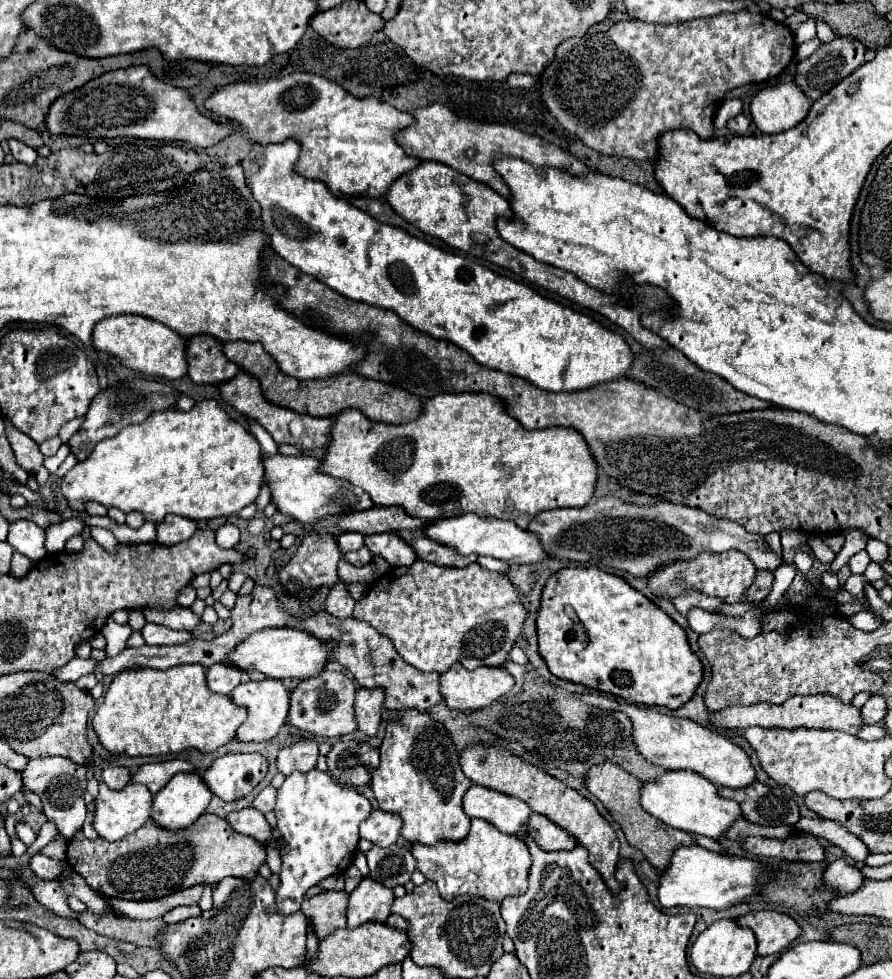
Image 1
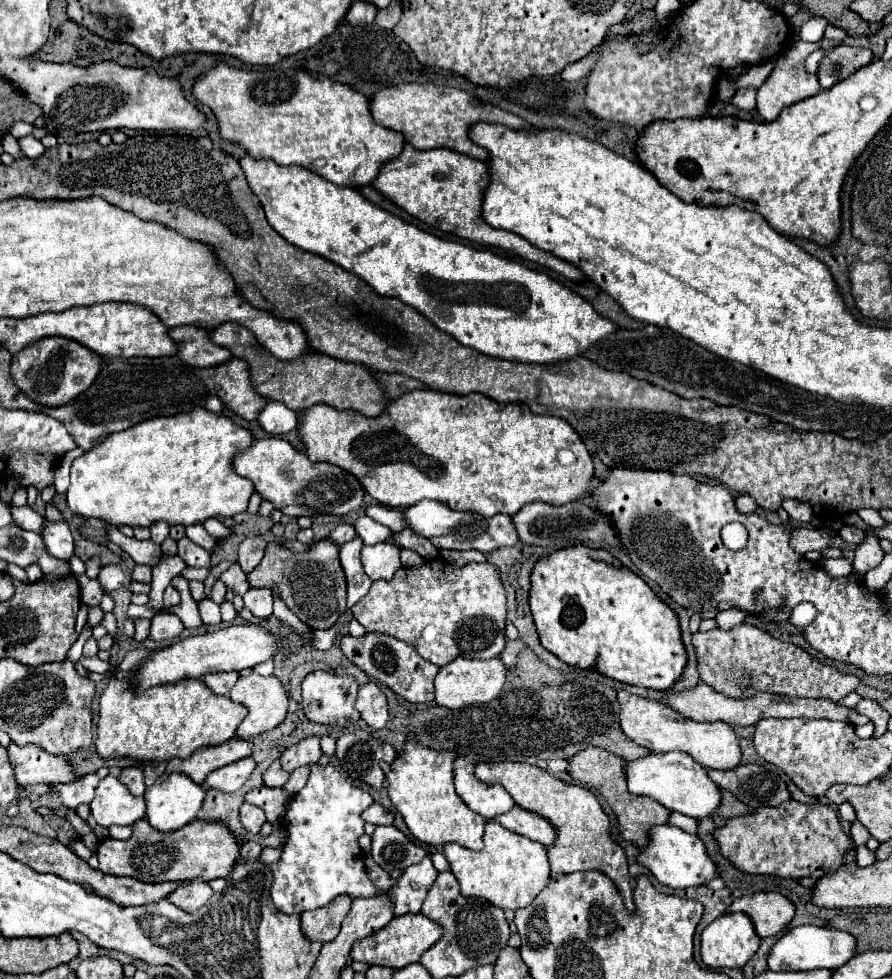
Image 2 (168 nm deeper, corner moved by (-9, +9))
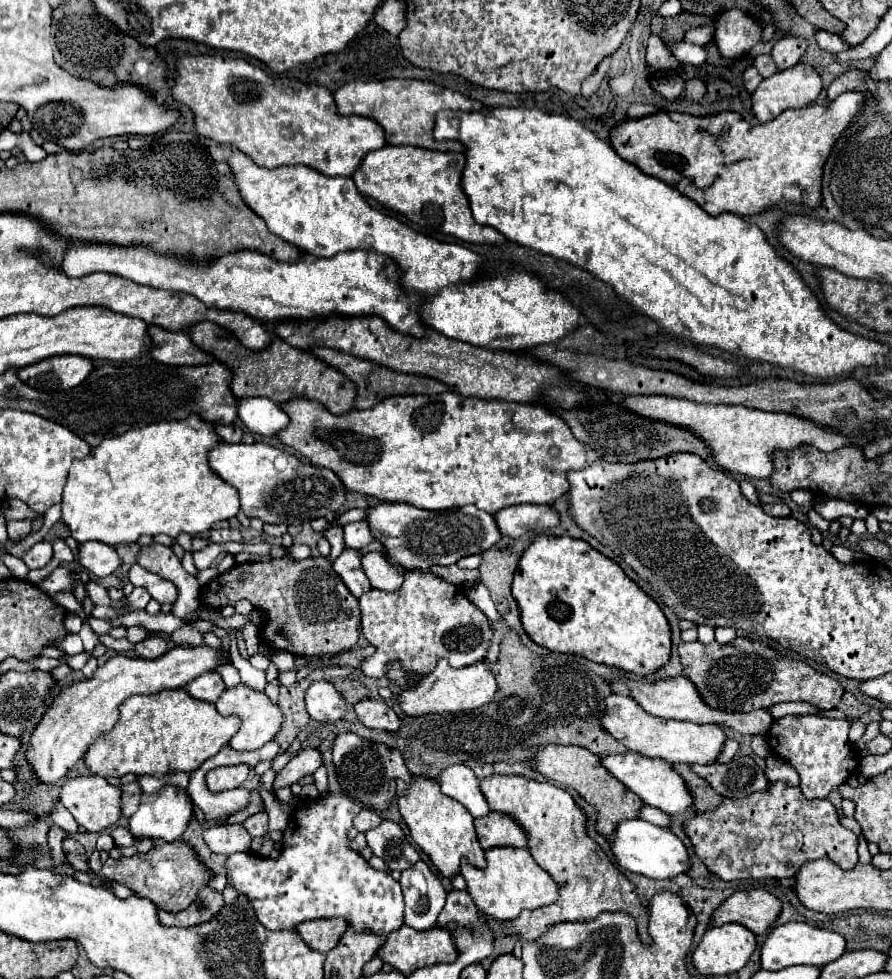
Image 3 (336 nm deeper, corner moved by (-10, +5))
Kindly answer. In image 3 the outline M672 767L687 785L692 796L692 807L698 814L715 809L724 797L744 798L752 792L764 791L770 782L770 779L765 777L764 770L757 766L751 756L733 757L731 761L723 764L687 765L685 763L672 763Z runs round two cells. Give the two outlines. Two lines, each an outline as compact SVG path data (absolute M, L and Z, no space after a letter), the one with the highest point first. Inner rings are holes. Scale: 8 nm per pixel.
M751 756L733 757L723 764L693 764L690 767L711 785L712 791L724 797L744 798L752 792L764 791L770 782Z
M672 763L674 772L678 772L687 785L688 791L692 796L692 807L698 813L705 813L715 809L720 804L724 796L712 791L711 785L707 784L701 776L691 770L690 765L685 763Z

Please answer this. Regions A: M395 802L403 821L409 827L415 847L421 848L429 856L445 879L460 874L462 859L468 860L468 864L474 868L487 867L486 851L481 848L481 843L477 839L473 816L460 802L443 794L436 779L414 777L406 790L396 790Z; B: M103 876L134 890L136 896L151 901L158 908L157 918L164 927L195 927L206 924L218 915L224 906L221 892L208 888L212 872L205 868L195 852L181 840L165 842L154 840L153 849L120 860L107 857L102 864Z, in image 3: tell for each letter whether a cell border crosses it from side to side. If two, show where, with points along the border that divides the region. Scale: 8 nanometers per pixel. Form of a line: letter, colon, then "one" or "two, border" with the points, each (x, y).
A: one
B: two, border (207, 886), (204, 885), (196, 893), (193, 901), (181, 911), (158, 911)

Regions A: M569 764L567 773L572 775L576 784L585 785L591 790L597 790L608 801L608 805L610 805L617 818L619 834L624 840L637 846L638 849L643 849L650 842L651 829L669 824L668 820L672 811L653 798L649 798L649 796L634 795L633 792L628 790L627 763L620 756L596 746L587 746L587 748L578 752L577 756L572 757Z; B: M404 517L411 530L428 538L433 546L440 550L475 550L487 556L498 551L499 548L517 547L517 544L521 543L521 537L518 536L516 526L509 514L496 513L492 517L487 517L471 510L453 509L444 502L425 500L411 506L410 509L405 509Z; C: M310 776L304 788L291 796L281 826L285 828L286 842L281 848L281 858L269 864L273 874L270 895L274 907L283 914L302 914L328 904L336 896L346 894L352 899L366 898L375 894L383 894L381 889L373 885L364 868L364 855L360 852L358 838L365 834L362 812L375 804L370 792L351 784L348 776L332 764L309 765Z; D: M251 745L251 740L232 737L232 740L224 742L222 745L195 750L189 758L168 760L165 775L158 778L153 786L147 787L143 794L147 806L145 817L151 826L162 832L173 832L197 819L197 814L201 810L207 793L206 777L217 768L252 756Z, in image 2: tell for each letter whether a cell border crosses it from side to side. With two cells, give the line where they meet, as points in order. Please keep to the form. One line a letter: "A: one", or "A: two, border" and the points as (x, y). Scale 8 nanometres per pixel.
A: one
B: one
C: one
D: two, border (165, 774), (172, 772), (185, 773), (191, 779), (204, 785)

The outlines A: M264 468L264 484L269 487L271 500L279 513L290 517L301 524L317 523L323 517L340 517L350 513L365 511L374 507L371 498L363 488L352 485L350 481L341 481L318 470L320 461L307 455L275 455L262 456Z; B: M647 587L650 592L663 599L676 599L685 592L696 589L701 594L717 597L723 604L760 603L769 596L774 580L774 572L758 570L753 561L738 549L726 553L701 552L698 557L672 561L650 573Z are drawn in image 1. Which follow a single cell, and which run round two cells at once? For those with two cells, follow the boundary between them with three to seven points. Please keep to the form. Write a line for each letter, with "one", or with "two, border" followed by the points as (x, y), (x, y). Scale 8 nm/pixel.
A: one
B: two, border (758, 570), (746, 592), (746, 601)

